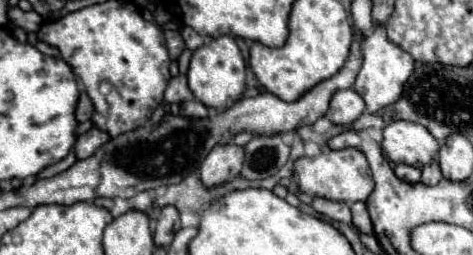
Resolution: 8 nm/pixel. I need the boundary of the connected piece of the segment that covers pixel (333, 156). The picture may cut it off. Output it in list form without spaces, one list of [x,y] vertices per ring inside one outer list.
[[[345,148],[345,150],[331,150],[331,152],[323,152],[315,158],[299,158],[295,162],[295,176],[299,180],[299,188],[305,194],[311,196],[321,196],[327,200],[335,200],[335,202],[345,202],[345,204],[353,204],[353,202],[367,202],[369,194],[375,188],[375,182],[371,178],[371,170],[367,164],[367,158],[355,150],[355,148]]]

